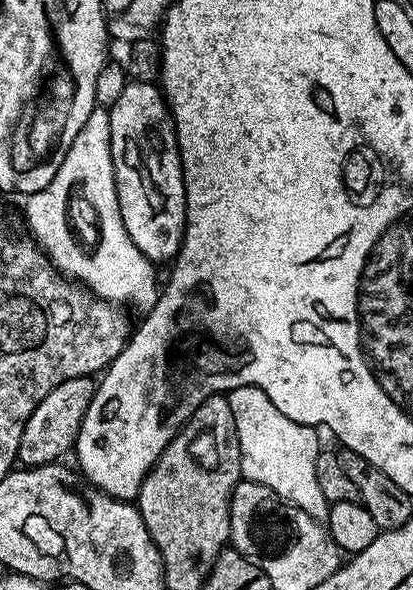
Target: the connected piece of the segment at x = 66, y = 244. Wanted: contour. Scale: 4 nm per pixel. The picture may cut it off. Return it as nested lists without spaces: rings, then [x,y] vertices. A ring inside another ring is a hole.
[[[97,106],[89,114],[85,126],[81,126],[81,134],[73,138],[73,146],[65,154],[65,162],[53,174],[53,182],[45,186],[45,190],[32,192],[26,197],[27,205],[23,212],[27,215],[26,231],[30,233],[36,244],[47,254],[51,265],[60,274],[78,282],[94,296],[102,300],[110,300],[116,306],[132,304],[135,308],[149,310],[155,305],[160,289],[155,288],[156,265],[133,246],[133,238],[129,238],[129,230],[125,230],[125,222],[121,222],[121,210],[117,202],[117,186],[115,171],[111,157],[111,139],[109,138],[110,111],[106,107]],[[77,191],[95,207],[99,215],[99,245],[92,256],[75,241],[75,232],[67,221],[67,203],[71,200],[71,192]]]

